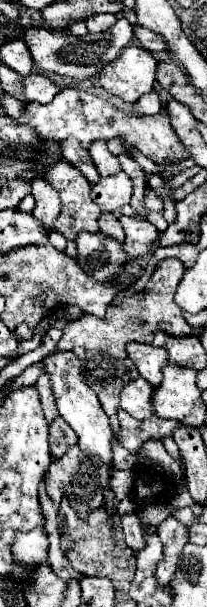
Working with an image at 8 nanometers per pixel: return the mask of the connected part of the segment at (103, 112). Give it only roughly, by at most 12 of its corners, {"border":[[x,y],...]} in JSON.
{"border":[[93,94],[29,102],[19,124],[43,140],[123,138],[157,164],[191,152],[163,108],[127,116]]}

